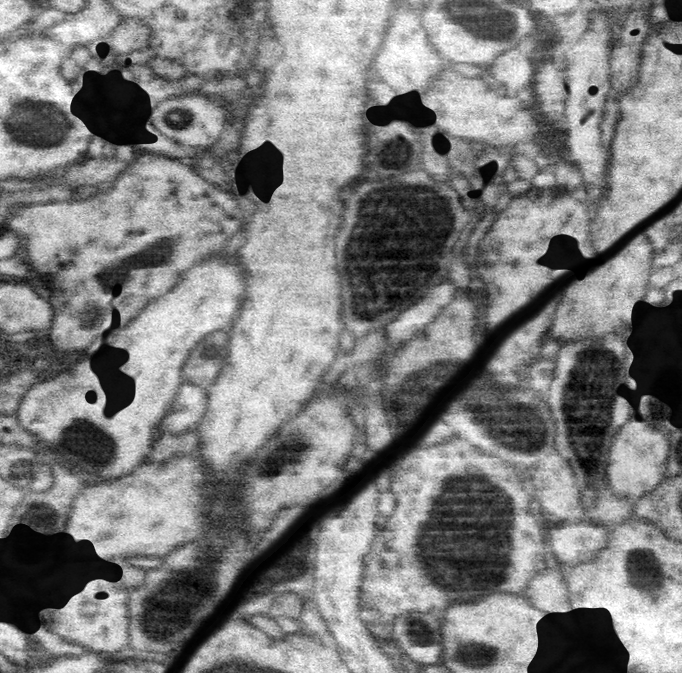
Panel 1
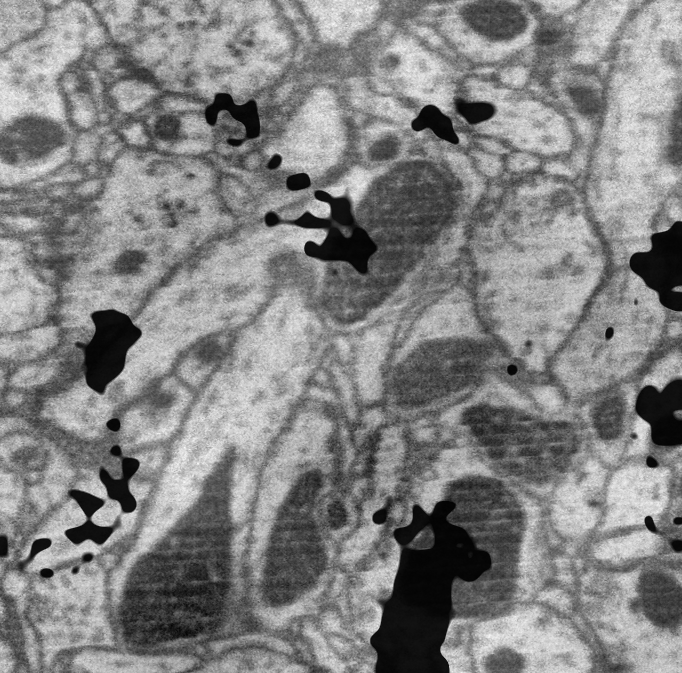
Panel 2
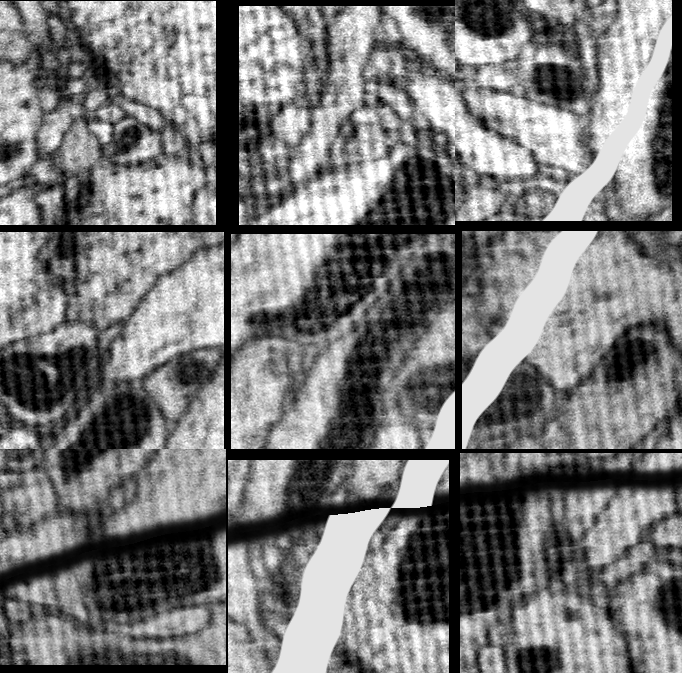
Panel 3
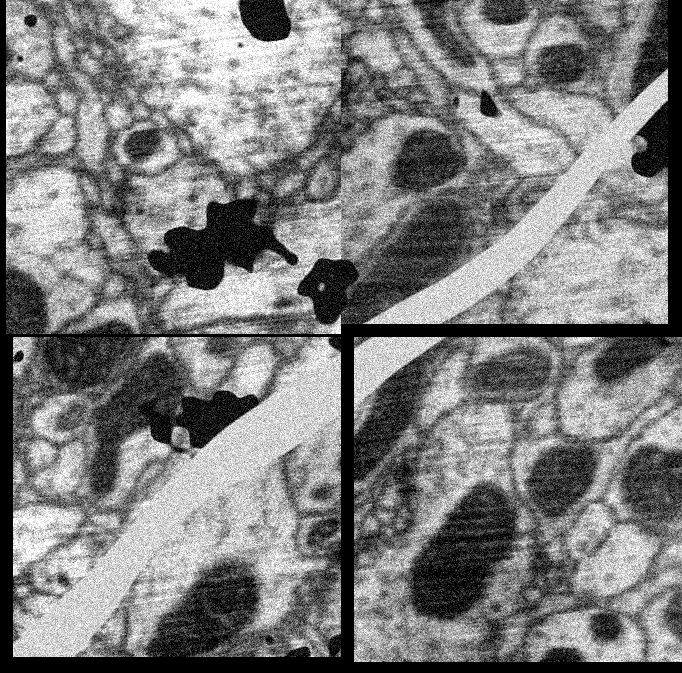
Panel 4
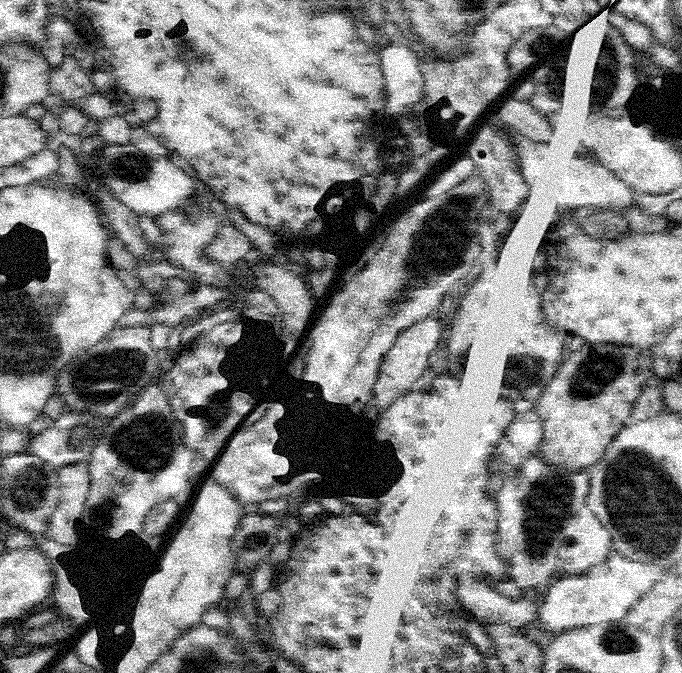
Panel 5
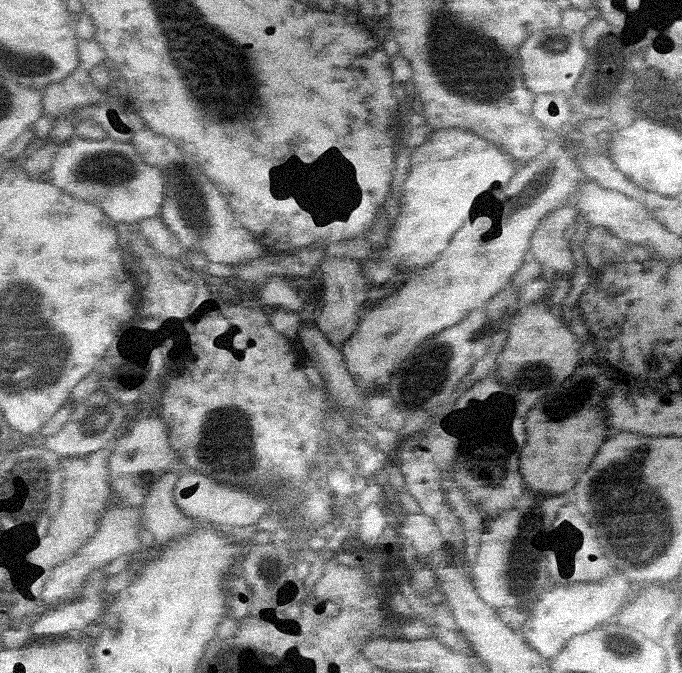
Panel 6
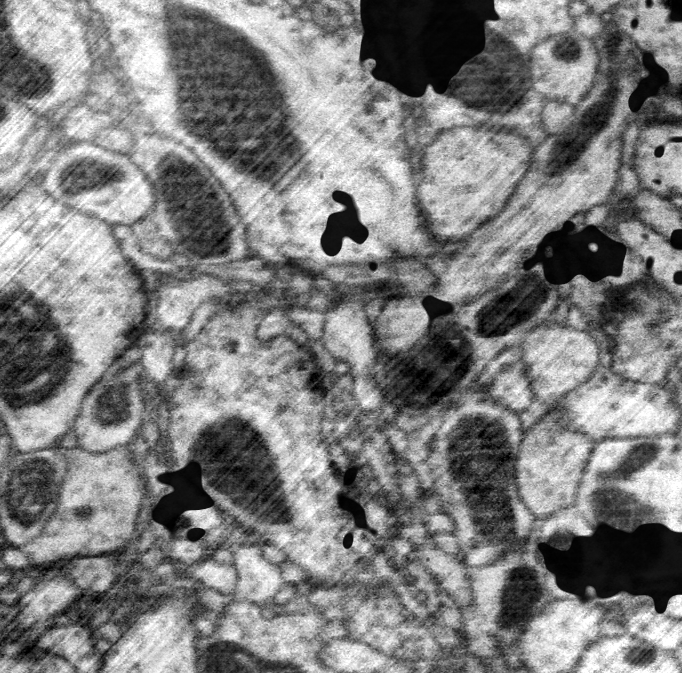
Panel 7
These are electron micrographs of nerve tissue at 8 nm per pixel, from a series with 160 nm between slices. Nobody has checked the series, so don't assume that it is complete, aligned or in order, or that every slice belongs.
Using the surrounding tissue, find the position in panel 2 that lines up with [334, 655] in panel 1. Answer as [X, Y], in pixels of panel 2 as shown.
[347, 669]

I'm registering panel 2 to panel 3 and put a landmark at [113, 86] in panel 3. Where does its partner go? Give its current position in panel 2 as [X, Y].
[138, 89]

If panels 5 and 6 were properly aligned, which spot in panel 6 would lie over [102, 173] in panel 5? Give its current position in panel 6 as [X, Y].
[106, 171]

